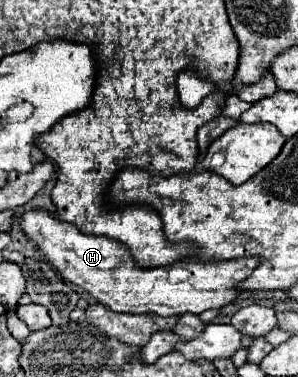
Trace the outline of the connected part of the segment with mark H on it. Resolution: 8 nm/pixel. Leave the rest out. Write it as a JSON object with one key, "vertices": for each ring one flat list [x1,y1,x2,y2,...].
{"vertices":[[44,209,24,213,20,223,26,235,38,245,42,257,58,269,62,279,86,289,98,303,118,313,156,313,160,317,172,317,220,309,238,297,238,285,260,265,260,259,244,257,234,261,190,259,168,267,140,269,124,245,108,237,84,235,72,223,58,221]]}

